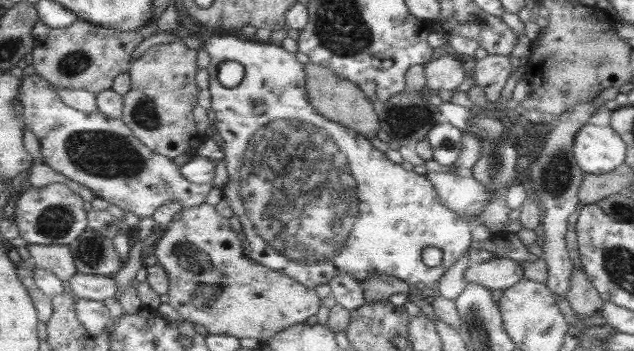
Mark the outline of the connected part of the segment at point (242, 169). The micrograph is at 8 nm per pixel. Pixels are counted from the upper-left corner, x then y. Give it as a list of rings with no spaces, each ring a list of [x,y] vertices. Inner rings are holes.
[[[220,31],[204,42],[203,47],[211,54],[211,66],[208,68],[210,72],[210,87],[208,90],[211,94],[211,108],[216,114],[213,123],[222,138],[219,147],[224,153],[223,161],[229,176],[229,181],[222,188],[222,191],[224,199],[229,202],[235,215],[242,223],[243,234],[245,235],[244,252],[248,258],[254,259],[265,267],[292,276],[295,280],[301,280],[301,284],[307,287],[314,288],[322,283],[329,284],[333,277],[340,274],[354,276],[357,280],[363,282],[365,278],[369,278],[372,274],[379,273],[396,276],[409,285],[418,284],[421,287],[438,290],[439,281],[441,281],[443,275],[451,269],[451,266],[459,262],[461,257],[469,250],[469,246],[473,242],[473,236],[471,236],[473,226],[465,218],[462,218],[458,212],[443,203],[430,178],[427,175],[404,170],[401,163],[389,160],[385,156],[385,152],[381,152],[381,150],[372,146],[371,140],[364,134],[357,132],[357,129],[349,128],[335,120],[329,120],[328,117],[317,112],[308,99],[306,64],[297,62],[295,53],[288,52],[281,47],[281,44],[259,42],[256,39],[241,40],[235,38],[235,36],[227,36]],[[227,61],[240,62],[245,67],[245,78],[235,88],[223,86],[217,78],[220,64]],[[429,246],[435,246],[443,252],[444,260],[440,267],[431,268],[423,263],[423,250]]]

